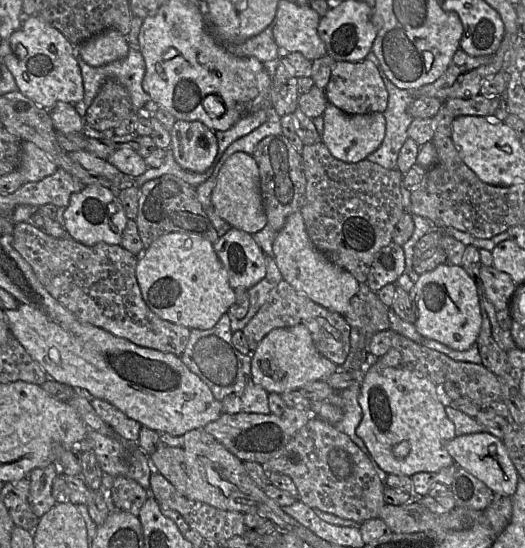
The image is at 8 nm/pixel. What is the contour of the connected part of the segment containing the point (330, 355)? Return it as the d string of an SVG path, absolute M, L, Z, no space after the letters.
M284 280L271 290L264 304L242 330L250 350L248 354L253 355L261 340L271 330L290 328L298 324L303 324L308 328L313 343L320 354L338 366L346 361L350 351L352 327L348 324L344 315L317 304Z

